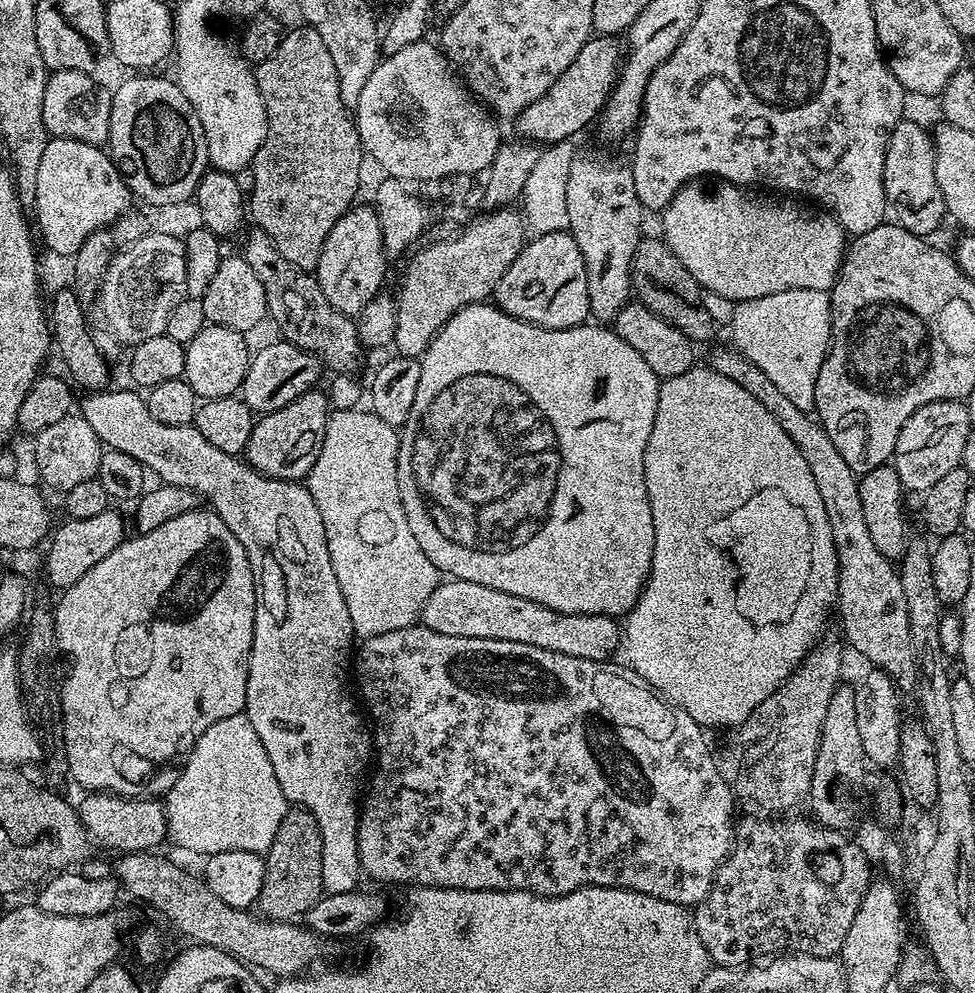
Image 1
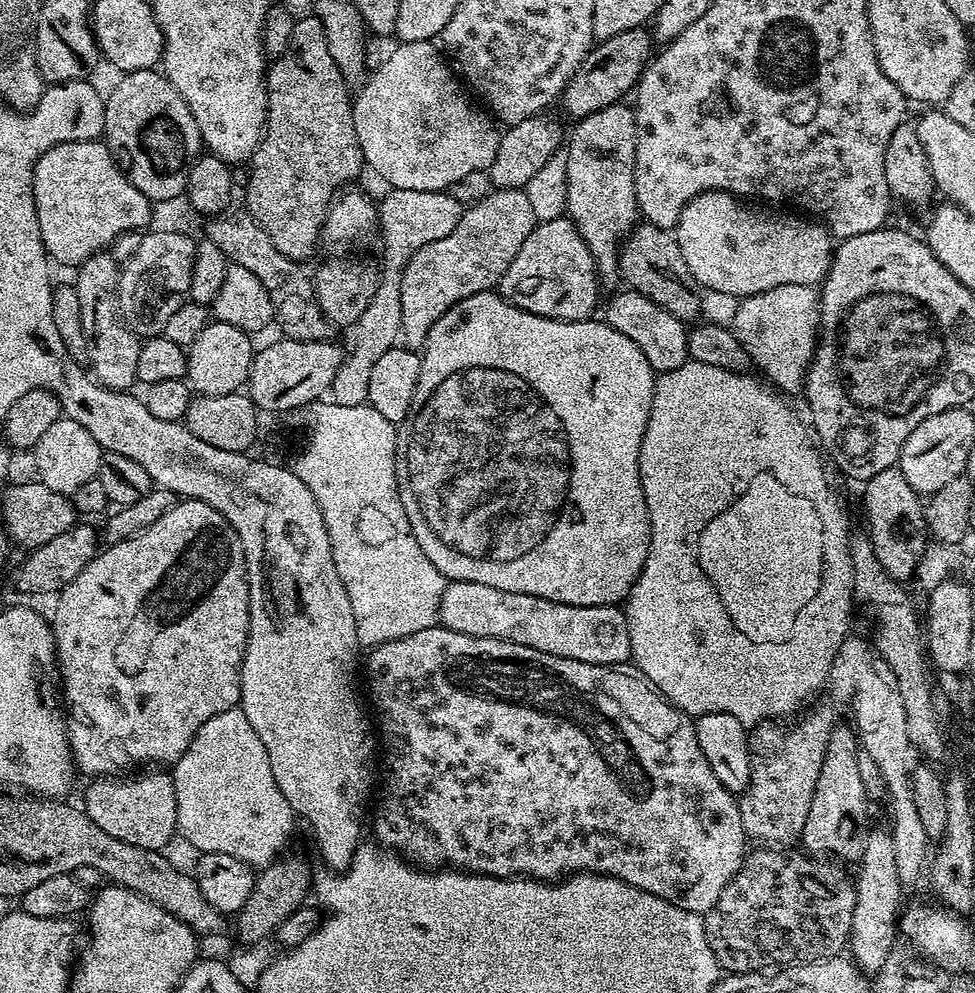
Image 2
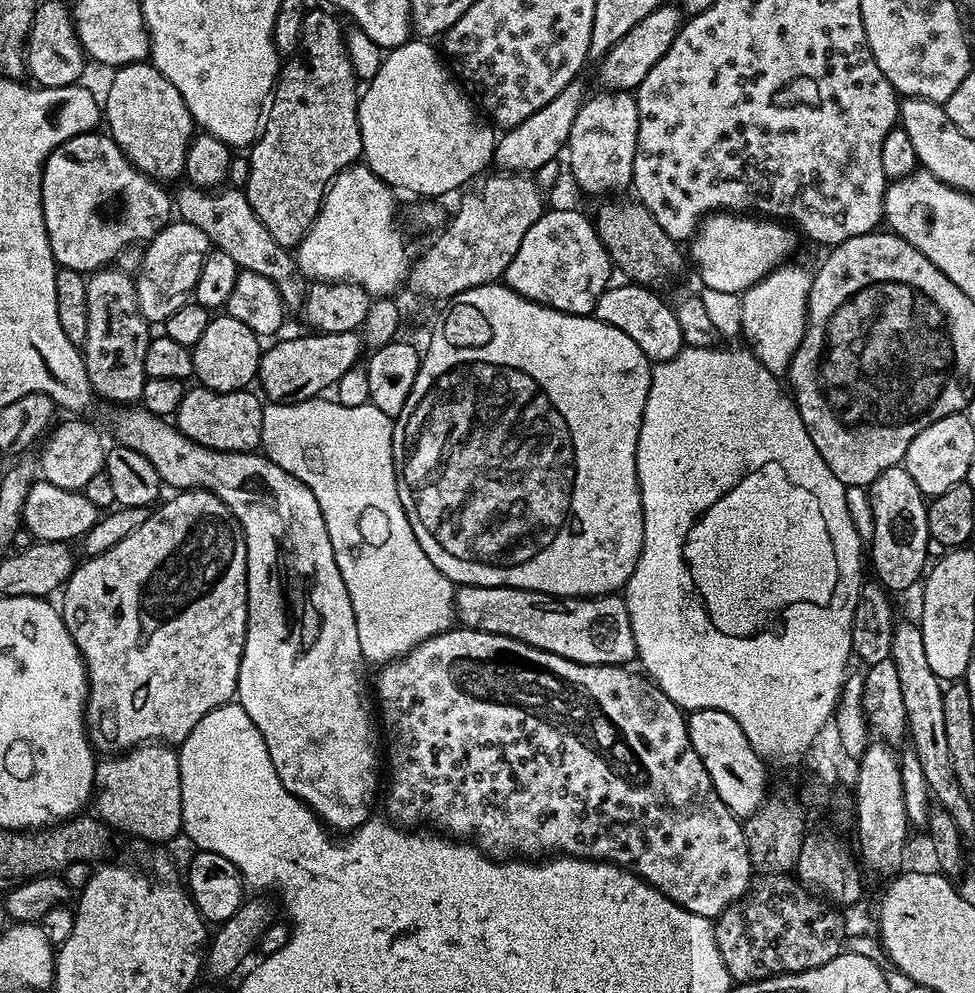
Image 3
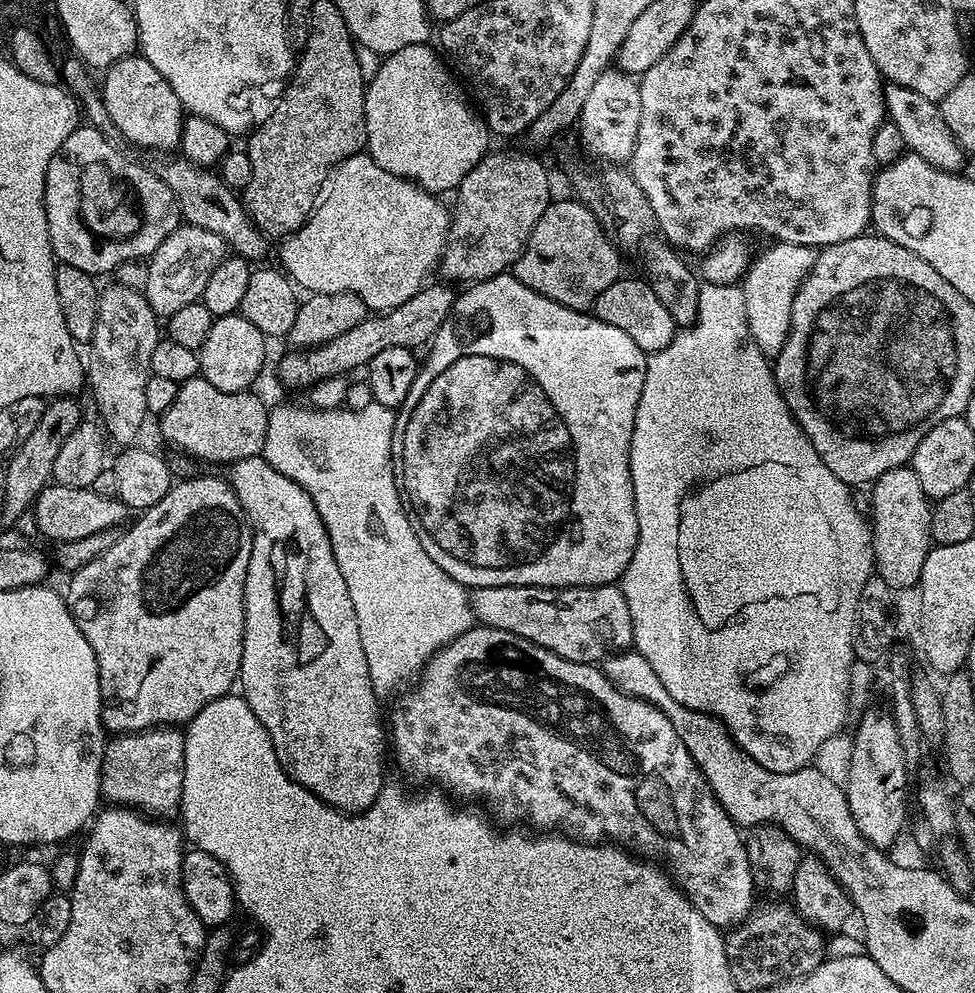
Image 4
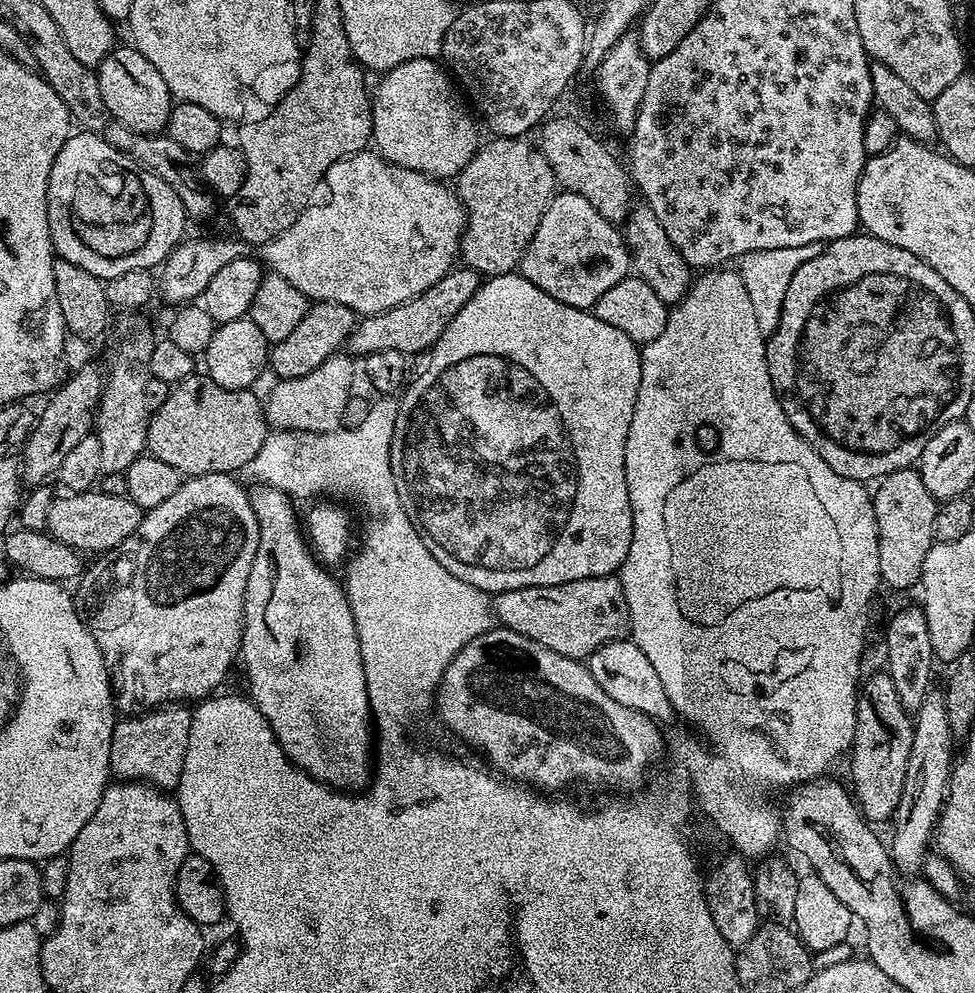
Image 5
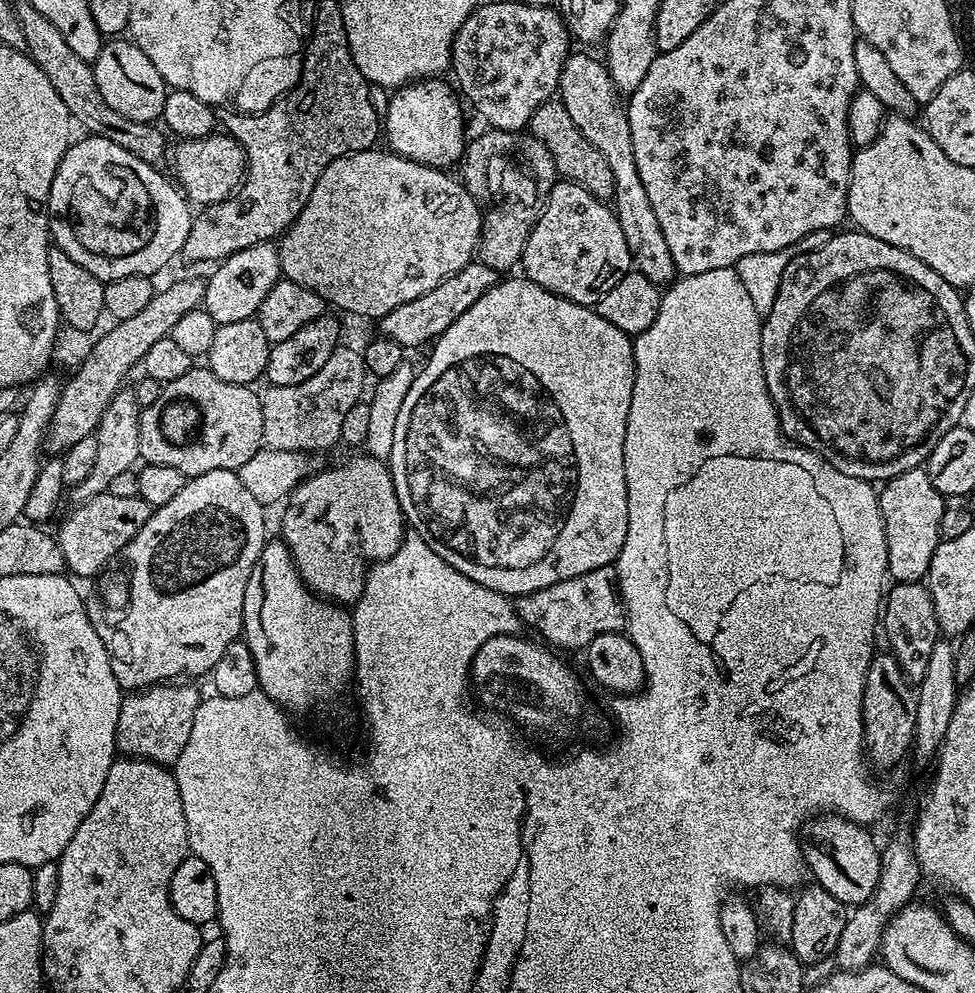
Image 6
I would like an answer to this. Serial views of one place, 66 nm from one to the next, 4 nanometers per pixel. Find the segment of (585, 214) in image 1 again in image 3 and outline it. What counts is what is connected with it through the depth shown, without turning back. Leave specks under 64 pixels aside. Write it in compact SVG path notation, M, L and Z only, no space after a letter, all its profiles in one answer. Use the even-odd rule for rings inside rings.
M600 90L597 96L589 95L574 118L574 126L570 126L566 145L566 168L572 171L577 186L599 198L623 193L620 191L632 182L637 134L638 106L631 91Z

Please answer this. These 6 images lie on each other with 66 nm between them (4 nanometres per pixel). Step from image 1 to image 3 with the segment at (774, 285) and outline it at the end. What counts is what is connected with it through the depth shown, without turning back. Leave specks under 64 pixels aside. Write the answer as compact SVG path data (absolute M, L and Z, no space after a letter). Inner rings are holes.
M717 210L699 221L698 231L690 241L690 260L696 263L696 272L707 291L743 294L791 257L788 255L795 250L796 240L797 233L787 223Z

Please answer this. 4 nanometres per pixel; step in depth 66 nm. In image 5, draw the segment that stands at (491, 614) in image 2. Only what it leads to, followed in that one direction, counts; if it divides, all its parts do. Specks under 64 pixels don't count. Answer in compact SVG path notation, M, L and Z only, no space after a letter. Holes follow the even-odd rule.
M589 574L580 580L557 582L554 586L530 586L529 588L497 592L490 607L495 619L503 627L514 630L550 650L558 650L558 654L566 654L566 658L574 658L584 662L606 643L629 639L632 626L626 594L620 585L619 575L600 575L604 574Z

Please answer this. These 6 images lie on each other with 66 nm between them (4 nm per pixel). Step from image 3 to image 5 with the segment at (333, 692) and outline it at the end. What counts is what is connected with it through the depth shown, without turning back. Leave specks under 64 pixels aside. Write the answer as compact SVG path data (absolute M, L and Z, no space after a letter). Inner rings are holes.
M257 483L251 489L252 505L256 511L256 517L260 523L260 545L254 558L254 566L250 566L250 578L246 582L246 594L244 595L244 639L242 641L242 664L244 660L244 672L248 675L247 695L252 703L258 706L260 713L264 715L276 740L284 747L288 759L298 768L303 768L306 774L310 774L315 780L320 780L329 788L343 790L349 794L357 790L367 789L374 775L374 721L372 707L368 701L366 690L366 670L362 666L362 650L358 642L358 630L354 622L352 607L348 601L348 593L339 579L331 576L329 569L316 559L307 539L305 529L302 527L301 517L296 517L292 509L293 497L288 493L278 490L269 484Z

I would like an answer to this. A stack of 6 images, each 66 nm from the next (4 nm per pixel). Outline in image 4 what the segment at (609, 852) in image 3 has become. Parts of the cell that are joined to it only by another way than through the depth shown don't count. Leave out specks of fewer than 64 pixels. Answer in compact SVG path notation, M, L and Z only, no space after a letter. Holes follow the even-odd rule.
M473 626L466 634L454 638L454 642L433 654L415 683L407 690L401 691L395 697L394 703L396 705L392 708L392 724L390 720L390 752L391 755L392 752L396 755L397 766L405 768L410 775L432 780L428 782L447 790L453 797L465 796L468 800L485 800L490 807L497 808L506 819L525 820L526 823L533 824L528 825L533 829L559 830L569 840L581 844L611 842L641 857L655 858L663 862L668 875L675 880L676 887L684 891L685 898L700 911L702 918L706 918L706 922L710 922L717 930L735 928L752 911L752 892L755 893L757 887L750 874L748 845L741 829L716 800L707 778L700 772L690 751L686 750L662 710L656 709L648 701L617 689L596 664L570 662L526 638L515 636L513 632Z

